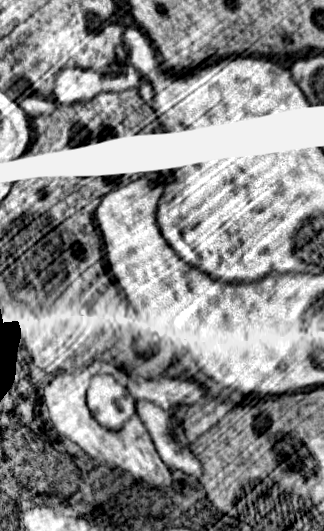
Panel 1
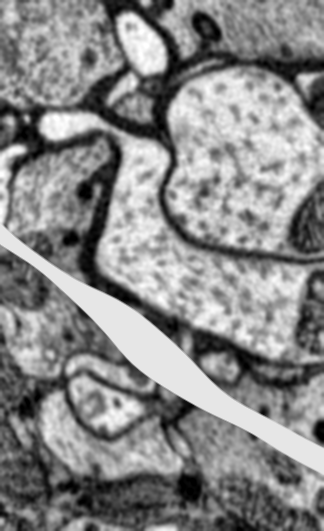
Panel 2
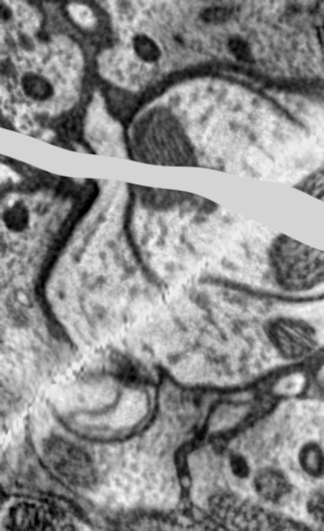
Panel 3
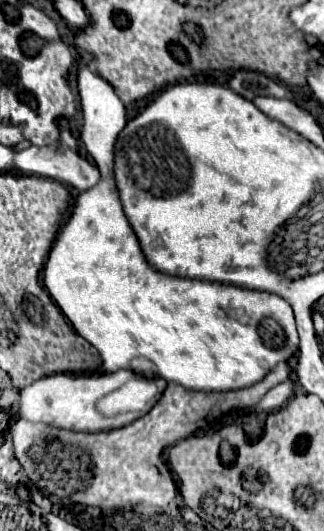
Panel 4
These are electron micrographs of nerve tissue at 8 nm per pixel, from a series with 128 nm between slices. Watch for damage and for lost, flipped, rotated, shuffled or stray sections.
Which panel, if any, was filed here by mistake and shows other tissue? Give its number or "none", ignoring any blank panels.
none

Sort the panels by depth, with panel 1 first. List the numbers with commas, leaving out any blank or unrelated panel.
1, 2, 3, 4

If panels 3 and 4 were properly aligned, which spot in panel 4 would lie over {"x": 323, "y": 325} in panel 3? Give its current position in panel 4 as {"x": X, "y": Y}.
{"x": 319, "y": 318}

